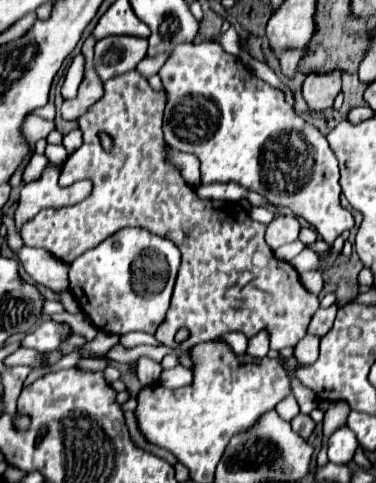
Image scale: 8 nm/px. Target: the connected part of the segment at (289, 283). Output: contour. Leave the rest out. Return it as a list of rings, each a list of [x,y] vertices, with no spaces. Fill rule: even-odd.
[[[130,71],[126,75],[118,75],[104,83],[104,95],[78,119],[78,127],[84,131],[84,143],[80,149],[76,149],[60,171],[60,185],[72,185],[78,179],[92,179],[94,191],[88,199],[72,205],[72,207],[60,207],[60,209],[42,209],[36,217],[32,217],[28,223],[24,223],[21,229],[21,238],[26,247],[42,247],[50,251],[60,261],[72,263],[76,257],[80,257],[90,247],[96,247],[100,241],[104,241],[108,235],[122,227],[142,227],[150,233],[156,233],[160,237],[170,239],[180,251],[182,251],[182,267],[178,271],[172,305],[168,309],[166,319],[160,323],[156,331],[156,339],[170,347],[188,351],[192,345],[208,339],[218,339],[220,335],[240,331],[246,337],[254,337],[256,333],[268,329],[268,333],[274,337],[274,349],[280,351],[280,356],[289,358],[294,347],[308,331],[310,319],[318,309],[318,297],[308,293],[300,279],[298,271],[286,263],[278,261],[272,255],[272,249],[264,241],[266,225],[252,221],[248,211],[240,203],[222,203],[222,201],[204,201],[200,199],[190,185],[182,179],[180,171],[166,163],[164,159],[164,137],[162,137],[162,111],[164,111],[166,95],[152,91],[148,81],[144,81],[136,71]],[[106,131],[114,139],[112,151],[104,151],[98,139],[98,133]],[[256,253],[262,255],[260,265],[254,263]],[[178,329],[188,329],[190,337],[182,343],[176,343],[174,335]]]

